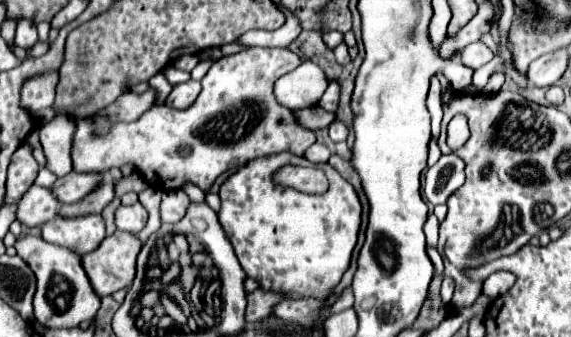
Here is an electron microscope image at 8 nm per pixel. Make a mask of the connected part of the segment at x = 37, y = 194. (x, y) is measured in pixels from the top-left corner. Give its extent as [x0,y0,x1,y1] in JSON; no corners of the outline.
[16,185,60,227]

